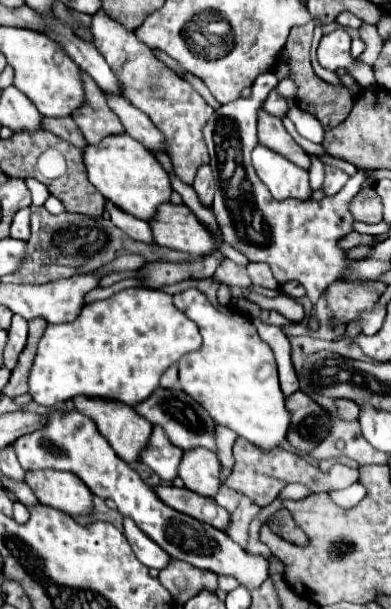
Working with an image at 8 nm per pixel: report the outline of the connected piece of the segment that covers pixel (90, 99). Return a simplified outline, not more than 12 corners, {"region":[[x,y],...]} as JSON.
{"region":[[86,72],[84,106],[72,114],[88,144],[124,132]]}

